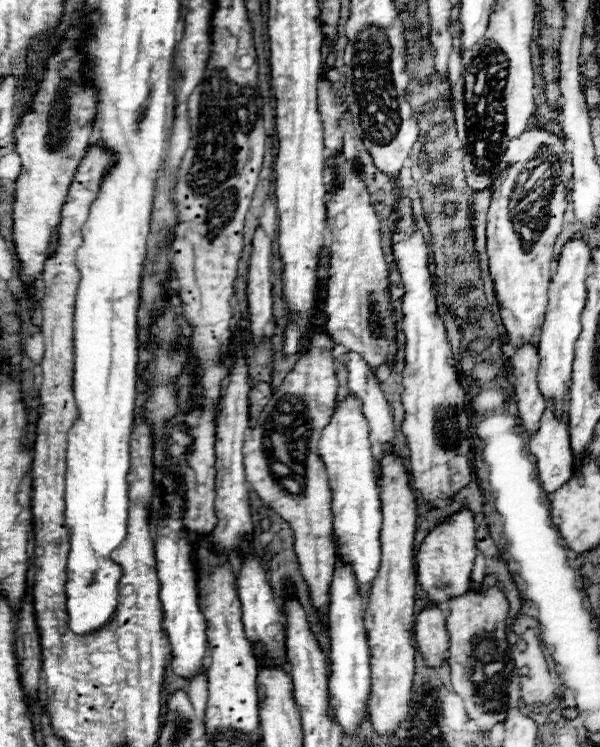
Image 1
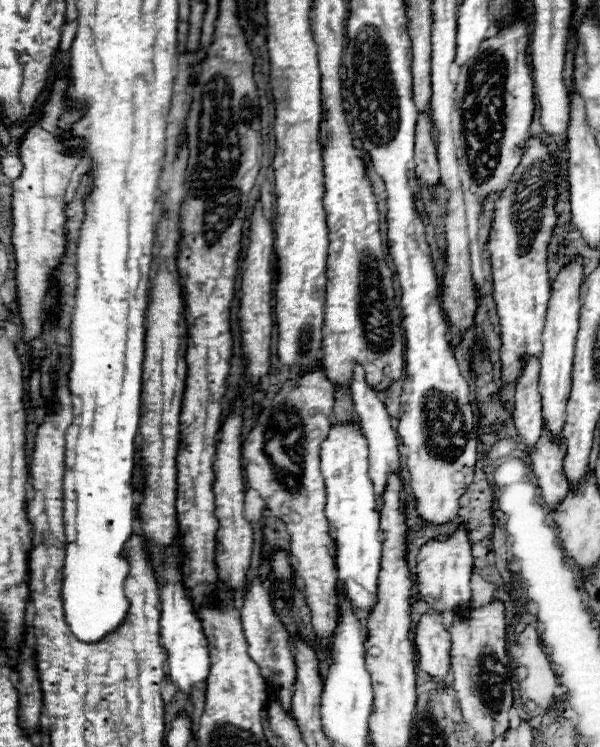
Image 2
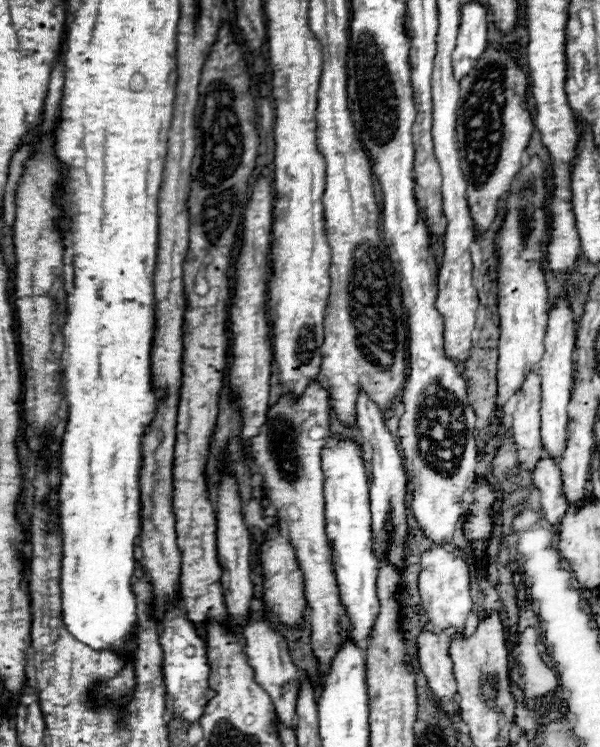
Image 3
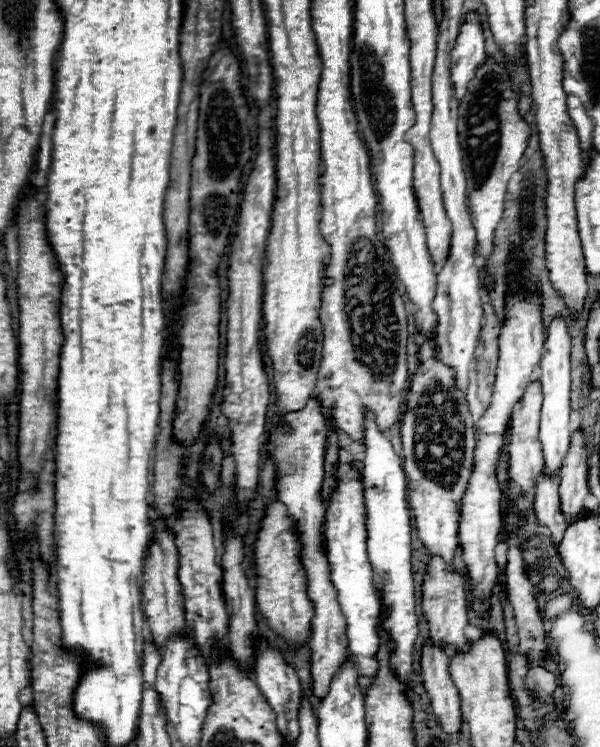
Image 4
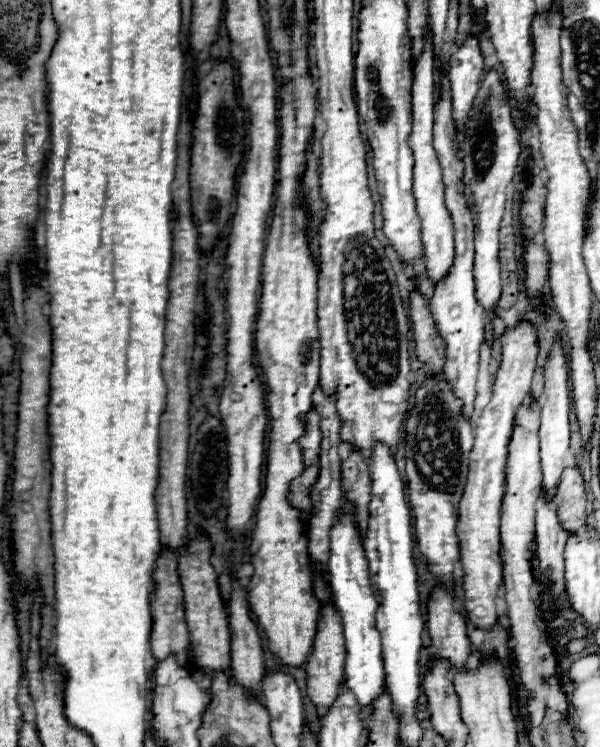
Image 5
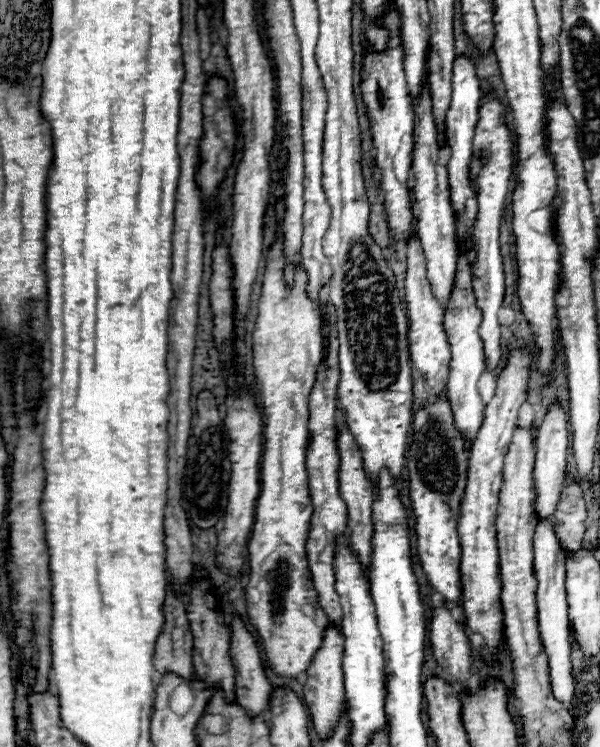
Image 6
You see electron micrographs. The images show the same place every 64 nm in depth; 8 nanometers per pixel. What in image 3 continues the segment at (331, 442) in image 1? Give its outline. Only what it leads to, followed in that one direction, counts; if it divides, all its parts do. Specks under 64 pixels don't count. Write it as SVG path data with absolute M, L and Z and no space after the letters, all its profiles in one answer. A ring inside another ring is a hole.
M336 440L334 446L322 450L324 472L324 498L326 498L326 534L332 544L332 564L336 584L340 588L340 602L352 624L352 638L356 644L370 638L370 628L378 616L378 558L374 554L370 490L366 480L366 466L362 446L354 440Z

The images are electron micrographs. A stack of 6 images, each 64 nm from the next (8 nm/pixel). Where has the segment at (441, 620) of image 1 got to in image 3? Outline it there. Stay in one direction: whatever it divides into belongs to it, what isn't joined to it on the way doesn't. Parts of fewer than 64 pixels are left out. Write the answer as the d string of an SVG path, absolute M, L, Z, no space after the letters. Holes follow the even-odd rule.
M420 632L416 638L418 646L418 662L420 670L428 678L428 686L432 688L434 696L440 698L442 710L448 714L456 714L456 682L452 676L452 660L448 654L450 636L444 632Z

